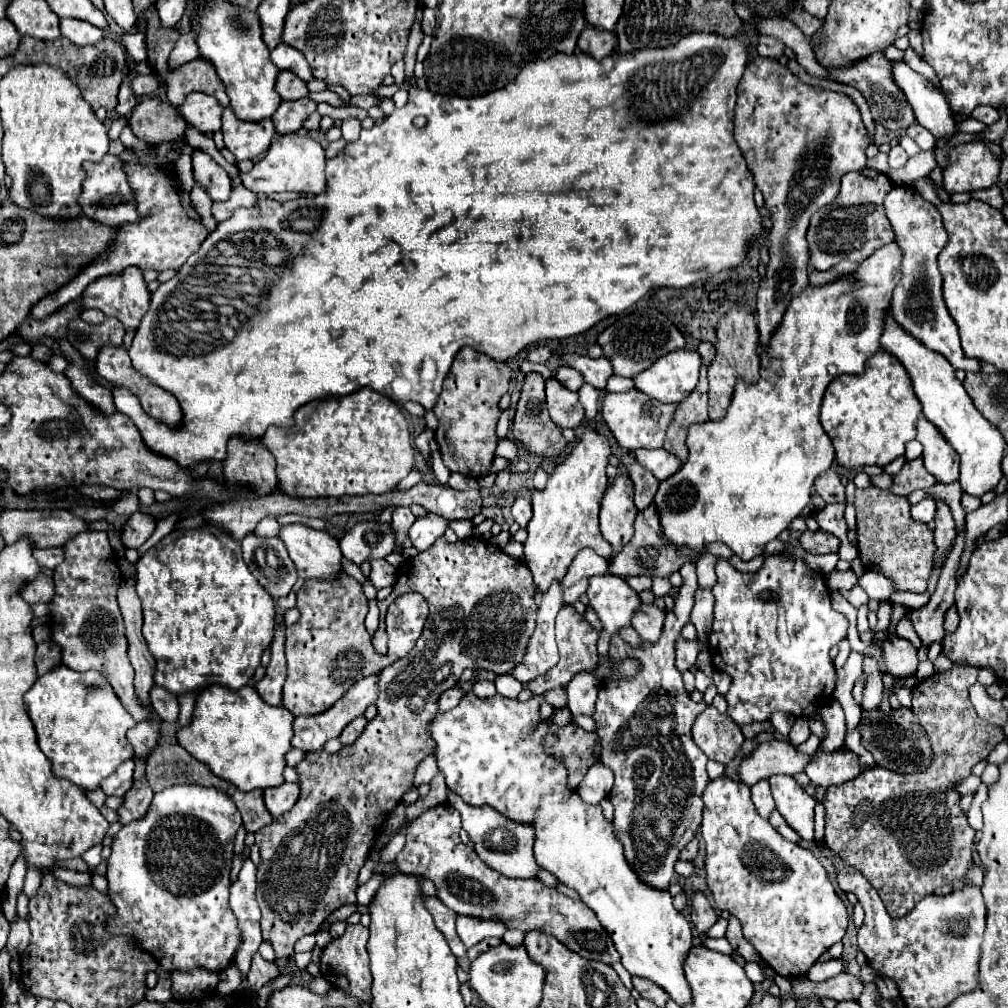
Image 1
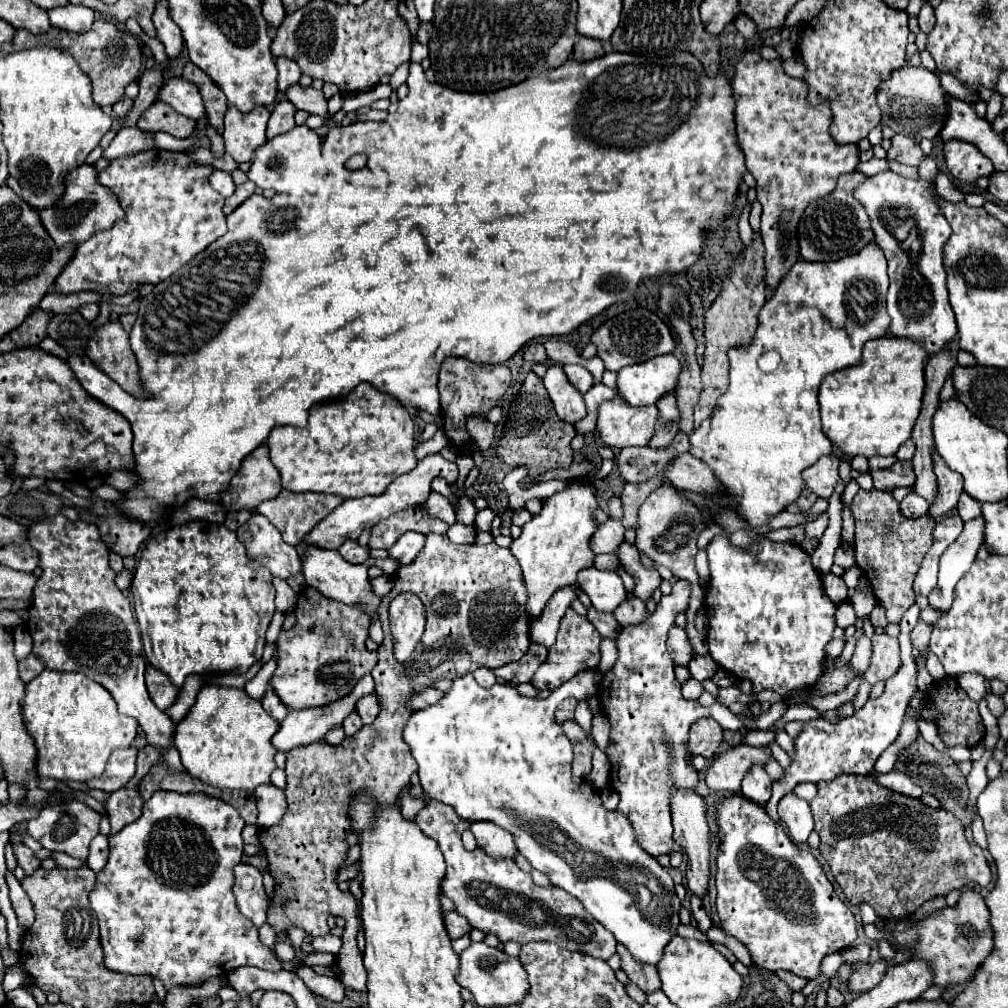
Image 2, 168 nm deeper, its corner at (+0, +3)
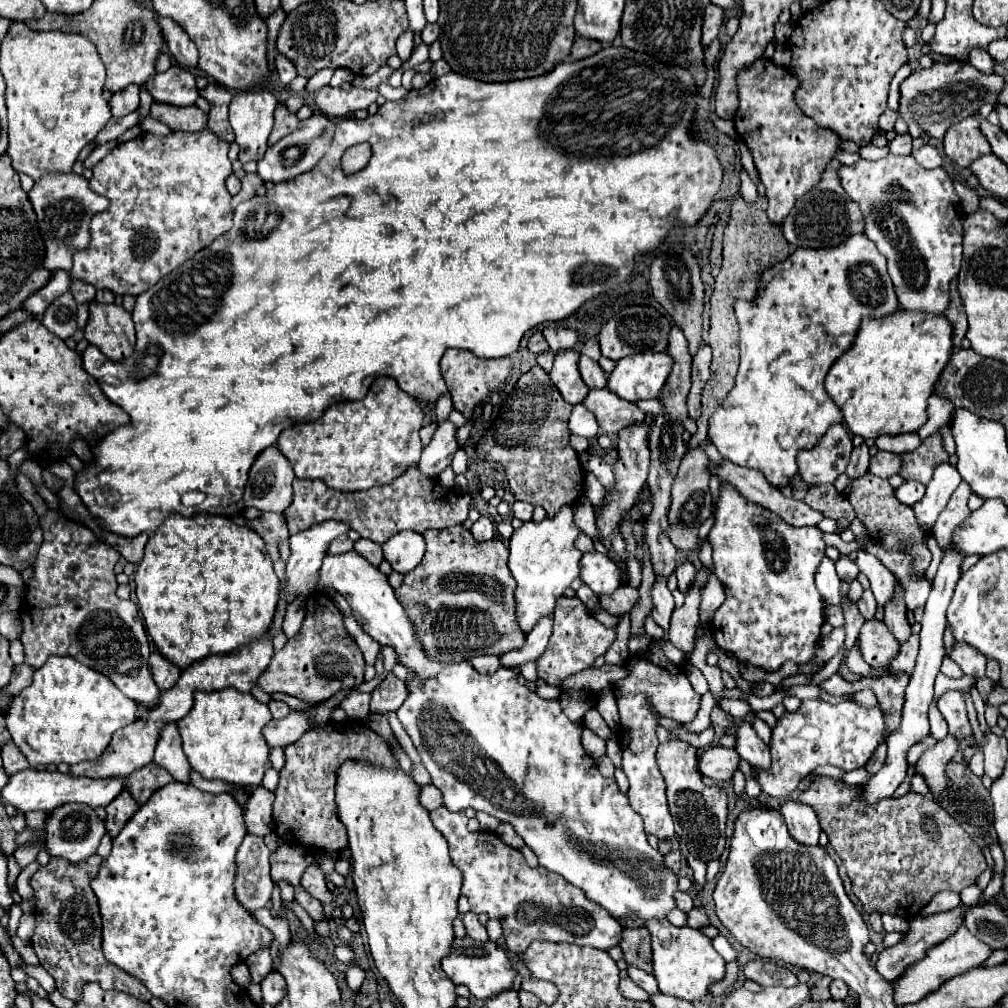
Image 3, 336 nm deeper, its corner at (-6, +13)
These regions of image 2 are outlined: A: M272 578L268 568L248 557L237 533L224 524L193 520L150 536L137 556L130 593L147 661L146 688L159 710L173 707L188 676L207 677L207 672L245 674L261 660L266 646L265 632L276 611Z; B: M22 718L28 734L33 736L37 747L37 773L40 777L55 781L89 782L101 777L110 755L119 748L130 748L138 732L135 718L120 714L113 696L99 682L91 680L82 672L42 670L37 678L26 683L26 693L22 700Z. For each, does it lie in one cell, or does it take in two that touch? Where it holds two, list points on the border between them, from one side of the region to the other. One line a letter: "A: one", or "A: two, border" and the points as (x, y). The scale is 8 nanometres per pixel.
A: two, border (147, 666), (152, 665), (159, 669), (179, 689)
B: one

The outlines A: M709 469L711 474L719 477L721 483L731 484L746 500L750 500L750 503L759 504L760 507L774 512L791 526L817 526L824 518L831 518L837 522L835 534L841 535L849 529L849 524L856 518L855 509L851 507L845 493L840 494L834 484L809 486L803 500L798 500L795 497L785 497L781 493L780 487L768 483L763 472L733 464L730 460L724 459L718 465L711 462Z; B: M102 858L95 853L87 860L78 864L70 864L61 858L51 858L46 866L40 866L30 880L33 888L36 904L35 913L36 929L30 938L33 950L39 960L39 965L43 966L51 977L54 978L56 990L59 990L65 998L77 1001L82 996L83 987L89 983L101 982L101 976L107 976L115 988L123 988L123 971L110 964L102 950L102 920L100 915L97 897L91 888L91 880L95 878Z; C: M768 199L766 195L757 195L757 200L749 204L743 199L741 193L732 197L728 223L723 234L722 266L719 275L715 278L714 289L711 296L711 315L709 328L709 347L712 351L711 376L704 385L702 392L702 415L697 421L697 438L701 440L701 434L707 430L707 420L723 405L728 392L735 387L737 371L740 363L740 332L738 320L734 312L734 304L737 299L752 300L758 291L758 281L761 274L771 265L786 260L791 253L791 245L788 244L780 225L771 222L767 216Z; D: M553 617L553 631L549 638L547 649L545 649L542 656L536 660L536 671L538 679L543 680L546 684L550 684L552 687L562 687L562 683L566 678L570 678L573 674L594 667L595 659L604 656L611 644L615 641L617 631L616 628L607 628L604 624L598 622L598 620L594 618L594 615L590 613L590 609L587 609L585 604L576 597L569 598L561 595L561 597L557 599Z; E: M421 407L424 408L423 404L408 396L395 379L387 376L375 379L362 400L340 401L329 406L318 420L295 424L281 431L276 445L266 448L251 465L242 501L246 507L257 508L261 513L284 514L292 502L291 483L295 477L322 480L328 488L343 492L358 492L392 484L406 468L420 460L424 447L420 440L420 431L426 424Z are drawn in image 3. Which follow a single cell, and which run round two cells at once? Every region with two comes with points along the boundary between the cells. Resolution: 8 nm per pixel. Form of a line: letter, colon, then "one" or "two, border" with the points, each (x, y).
A: two, border (801, 500), (809, 507), (819, 511), (824, 517)
B: one
C: one
D: one
E: two, border (277, 445), (287, 461), (296, 476)

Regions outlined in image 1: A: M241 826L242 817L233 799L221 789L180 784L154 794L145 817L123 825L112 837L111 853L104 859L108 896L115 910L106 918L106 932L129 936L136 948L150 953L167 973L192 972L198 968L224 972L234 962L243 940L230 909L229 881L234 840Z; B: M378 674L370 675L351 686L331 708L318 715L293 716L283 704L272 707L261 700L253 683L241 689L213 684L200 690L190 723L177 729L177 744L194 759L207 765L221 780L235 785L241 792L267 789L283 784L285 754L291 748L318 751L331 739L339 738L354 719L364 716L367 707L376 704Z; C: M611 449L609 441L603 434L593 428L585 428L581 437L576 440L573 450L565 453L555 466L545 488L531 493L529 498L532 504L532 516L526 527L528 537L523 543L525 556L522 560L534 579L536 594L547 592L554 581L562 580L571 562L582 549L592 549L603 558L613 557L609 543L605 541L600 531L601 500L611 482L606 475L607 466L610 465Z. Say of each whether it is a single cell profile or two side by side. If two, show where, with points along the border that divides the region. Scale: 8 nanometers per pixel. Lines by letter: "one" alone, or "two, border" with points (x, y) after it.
A: one
B: two, border (294, 716), (292, 718), (293, 733), (290, 738), (292, 747)
C: one

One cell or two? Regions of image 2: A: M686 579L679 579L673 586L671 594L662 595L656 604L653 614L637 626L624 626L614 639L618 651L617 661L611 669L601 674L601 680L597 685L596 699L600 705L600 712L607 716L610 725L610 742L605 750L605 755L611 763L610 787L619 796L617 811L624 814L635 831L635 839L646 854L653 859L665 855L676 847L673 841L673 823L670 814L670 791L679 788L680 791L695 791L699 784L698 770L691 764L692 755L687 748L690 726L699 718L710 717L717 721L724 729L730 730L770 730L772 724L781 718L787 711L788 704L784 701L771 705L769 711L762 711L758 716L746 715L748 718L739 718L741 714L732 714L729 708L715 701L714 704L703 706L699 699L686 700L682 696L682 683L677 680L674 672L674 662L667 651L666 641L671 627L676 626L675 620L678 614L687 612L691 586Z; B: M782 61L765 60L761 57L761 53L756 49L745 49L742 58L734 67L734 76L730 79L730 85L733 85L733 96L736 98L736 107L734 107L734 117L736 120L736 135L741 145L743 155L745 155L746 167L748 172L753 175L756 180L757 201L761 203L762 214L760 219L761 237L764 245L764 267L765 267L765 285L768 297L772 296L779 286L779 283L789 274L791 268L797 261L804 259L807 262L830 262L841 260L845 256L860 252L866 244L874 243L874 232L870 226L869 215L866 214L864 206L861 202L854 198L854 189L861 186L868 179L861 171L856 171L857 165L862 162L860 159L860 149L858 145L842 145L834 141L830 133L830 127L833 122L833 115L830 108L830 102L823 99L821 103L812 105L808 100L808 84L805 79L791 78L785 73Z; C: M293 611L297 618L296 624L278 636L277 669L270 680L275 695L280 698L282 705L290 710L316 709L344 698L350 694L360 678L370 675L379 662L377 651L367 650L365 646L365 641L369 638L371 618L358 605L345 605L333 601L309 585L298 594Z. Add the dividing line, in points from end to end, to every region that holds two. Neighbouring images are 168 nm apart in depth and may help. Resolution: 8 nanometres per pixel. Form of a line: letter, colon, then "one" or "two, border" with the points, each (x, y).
A: one
B: two, border (855, 171), (844, 173), (831, 191), (811, 201), (800, 215), (797, 252), (801, 258)
C: one

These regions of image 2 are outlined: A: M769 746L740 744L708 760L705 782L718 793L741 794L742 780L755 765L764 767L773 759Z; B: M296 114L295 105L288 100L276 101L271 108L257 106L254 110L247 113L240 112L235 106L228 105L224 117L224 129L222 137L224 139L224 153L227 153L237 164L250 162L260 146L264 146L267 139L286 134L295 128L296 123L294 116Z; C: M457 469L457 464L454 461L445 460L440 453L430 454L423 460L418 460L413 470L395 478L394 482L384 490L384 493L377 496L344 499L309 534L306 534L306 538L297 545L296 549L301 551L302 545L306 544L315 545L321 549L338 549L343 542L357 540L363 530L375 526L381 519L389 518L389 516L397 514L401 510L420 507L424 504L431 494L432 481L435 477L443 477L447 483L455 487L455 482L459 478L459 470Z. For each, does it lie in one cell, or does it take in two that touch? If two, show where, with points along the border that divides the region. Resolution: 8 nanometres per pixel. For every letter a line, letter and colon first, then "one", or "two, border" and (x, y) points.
A: one
B: two, border (271, 108), (265, 129), (267, 138)
C: one

